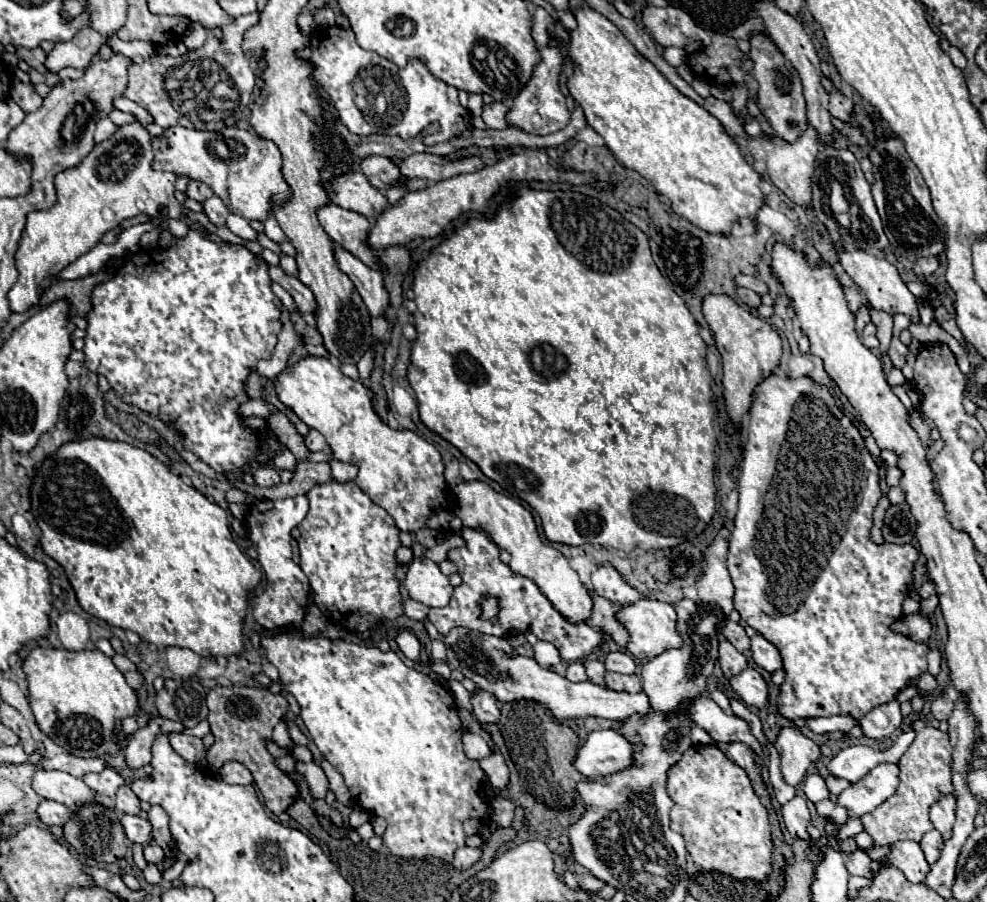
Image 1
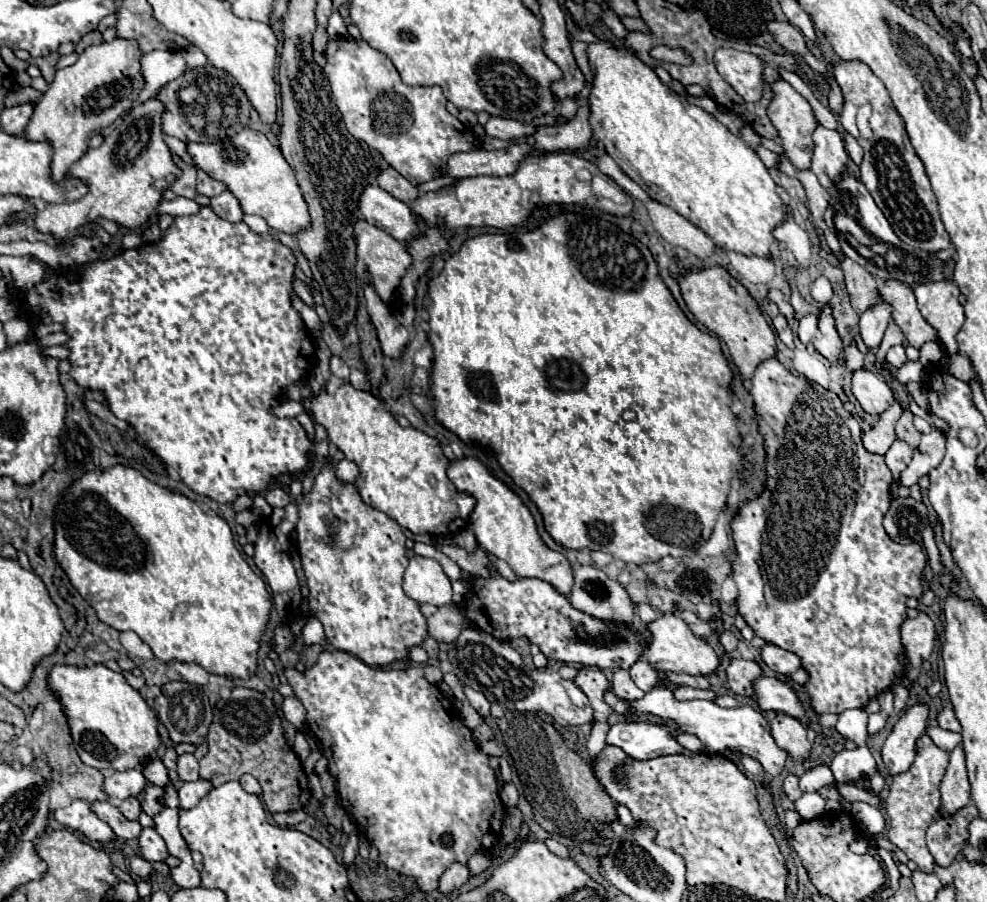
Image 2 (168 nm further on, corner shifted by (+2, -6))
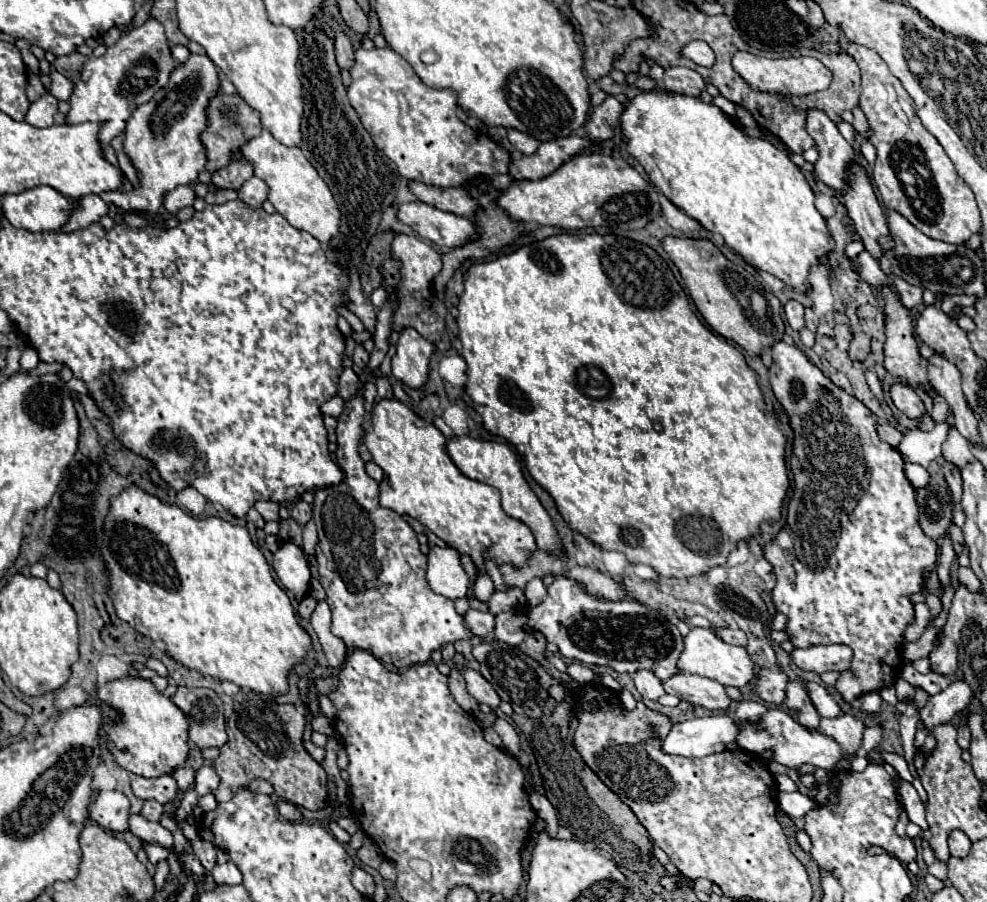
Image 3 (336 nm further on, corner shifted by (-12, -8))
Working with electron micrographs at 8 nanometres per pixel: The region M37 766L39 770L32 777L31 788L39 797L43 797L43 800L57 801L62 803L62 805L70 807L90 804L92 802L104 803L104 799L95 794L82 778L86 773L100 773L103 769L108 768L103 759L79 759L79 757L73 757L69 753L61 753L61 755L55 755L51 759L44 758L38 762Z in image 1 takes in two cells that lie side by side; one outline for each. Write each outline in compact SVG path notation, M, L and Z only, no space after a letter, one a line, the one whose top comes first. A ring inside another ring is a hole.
M61 753L61 755L55 755L55 757L51 757L51 759L44 758L38 762L37 766L40 770L61 770L79 778L82 778L86 773L100 773L103 769L108 768L103 759L79 759L79 757L73 757L73 755L69 755L69 753Z
M37 770L32 777L31 788L43 800L57 801L65 806L104 803L104 799L95 794L83 778L61 770Z

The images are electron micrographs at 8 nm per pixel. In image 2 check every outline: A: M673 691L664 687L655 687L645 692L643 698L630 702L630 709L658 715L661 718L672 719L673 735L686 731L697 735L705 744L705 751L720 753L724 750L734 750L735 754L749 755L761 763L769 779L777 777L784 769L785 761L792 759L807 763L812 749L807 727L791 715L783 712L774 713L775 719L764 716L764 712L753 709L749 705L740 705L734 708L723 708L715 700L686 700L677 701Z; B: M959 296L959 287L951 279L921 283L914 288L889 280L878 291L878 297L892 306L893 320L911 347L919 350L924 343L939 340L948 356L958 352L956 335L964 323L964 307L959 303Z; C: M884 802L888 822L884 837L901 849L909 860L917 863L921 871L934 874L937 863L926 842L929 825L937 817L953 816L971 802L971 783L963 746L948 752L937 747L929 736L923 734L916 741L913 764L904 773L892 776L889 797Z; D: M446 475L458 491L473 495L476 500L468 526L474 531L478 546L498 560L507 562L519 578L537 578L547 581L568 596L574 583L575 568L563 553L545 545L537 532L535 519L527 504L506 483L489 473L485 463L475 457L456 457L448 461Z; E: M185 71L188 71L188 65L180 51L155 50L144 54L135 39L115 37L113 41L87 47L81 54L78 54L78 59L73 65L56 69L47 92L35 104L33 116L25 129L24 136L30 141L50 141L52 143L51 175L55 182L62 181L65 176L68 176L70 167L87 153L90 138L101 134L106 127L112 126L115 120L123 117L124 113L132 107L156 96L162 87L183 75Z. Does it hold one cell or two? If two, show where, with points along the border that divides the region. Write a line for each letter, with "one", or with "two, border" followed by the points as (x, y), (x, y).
A: two, border (769, 719), (770, 733), (774, 741), (790, 757)
B: two, border (912, 288), (918, 309), (936, 331), (939, 339)
C: two, border (950, 752), (948, 765), (939, 786), (941, 799), (939, 816)
D: one
E: two, border (143, 53), (140, 59), (140, 69), (144, 85), (132, 106)

